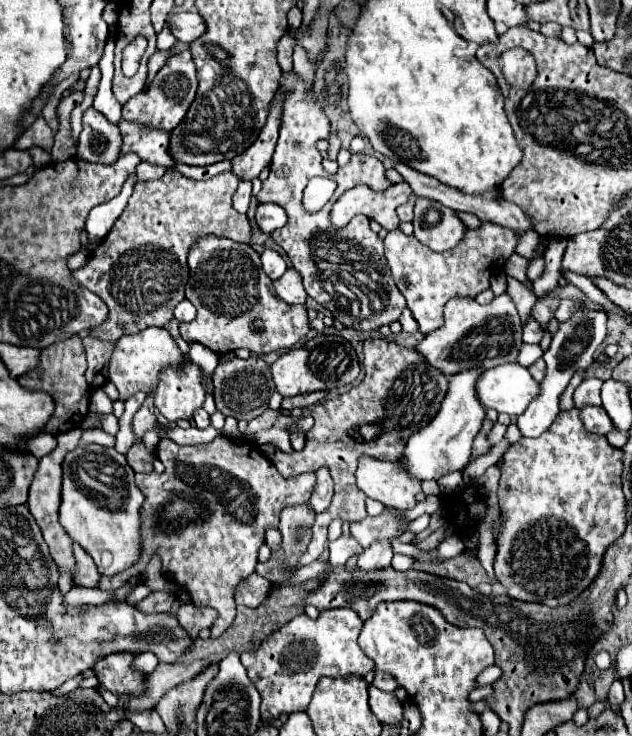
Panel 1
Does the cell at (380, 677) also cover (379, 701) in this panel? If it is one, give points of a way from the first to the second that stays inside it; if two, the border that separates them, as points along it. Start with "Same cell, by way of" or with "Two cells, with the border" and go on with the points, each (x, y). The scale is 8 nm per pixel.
Two cells, with the border (371, 684), (375, 686), (375, 688), (378, 688), (383, 692), (394, 693)

